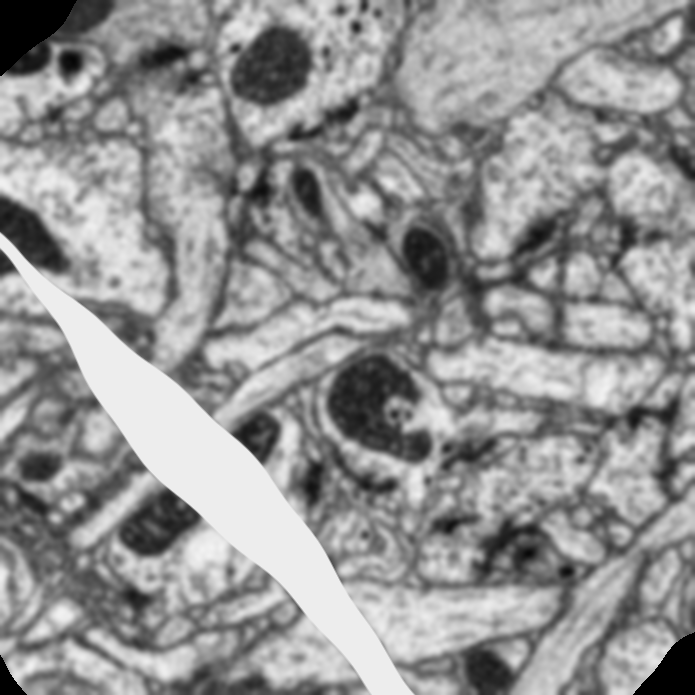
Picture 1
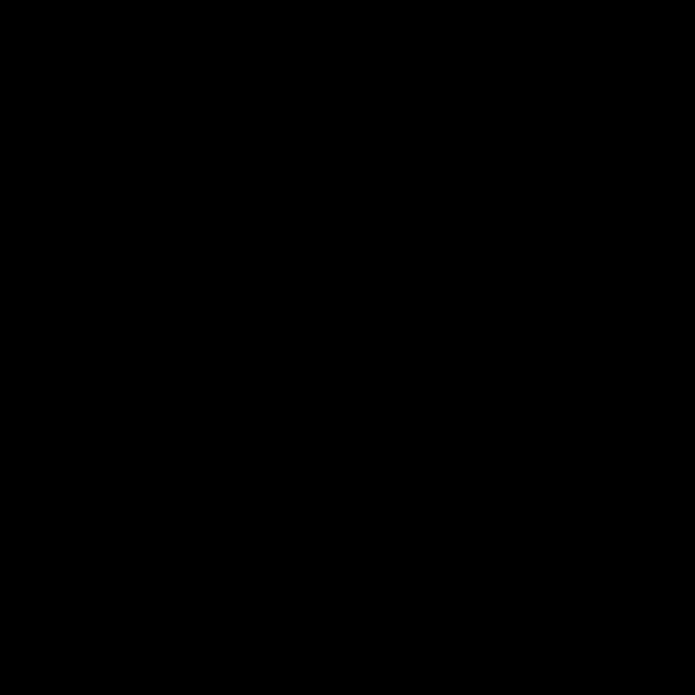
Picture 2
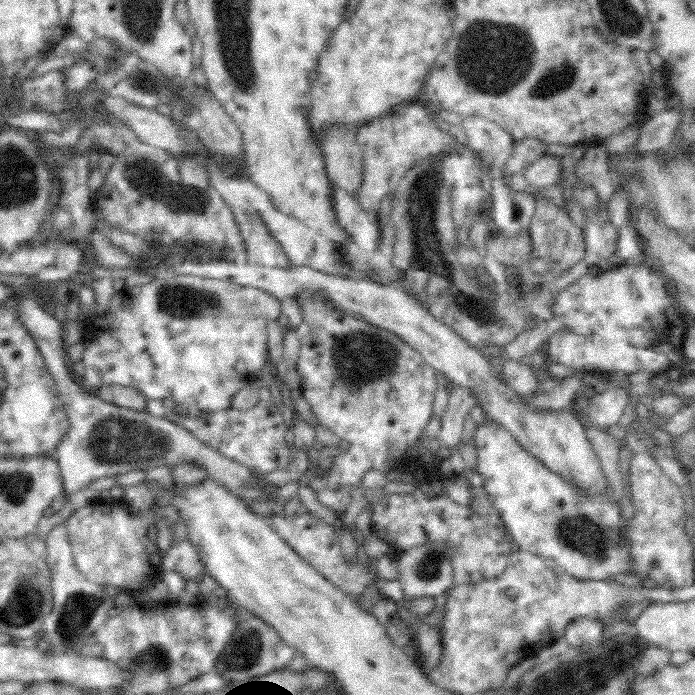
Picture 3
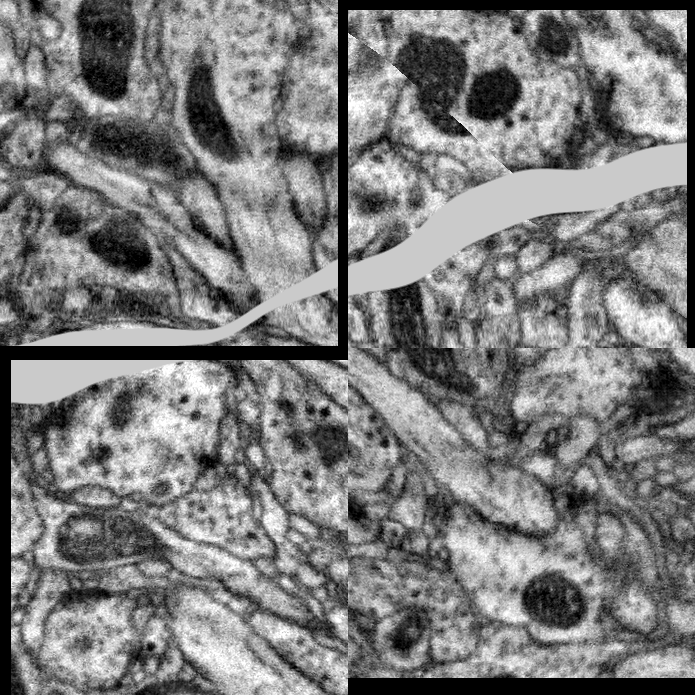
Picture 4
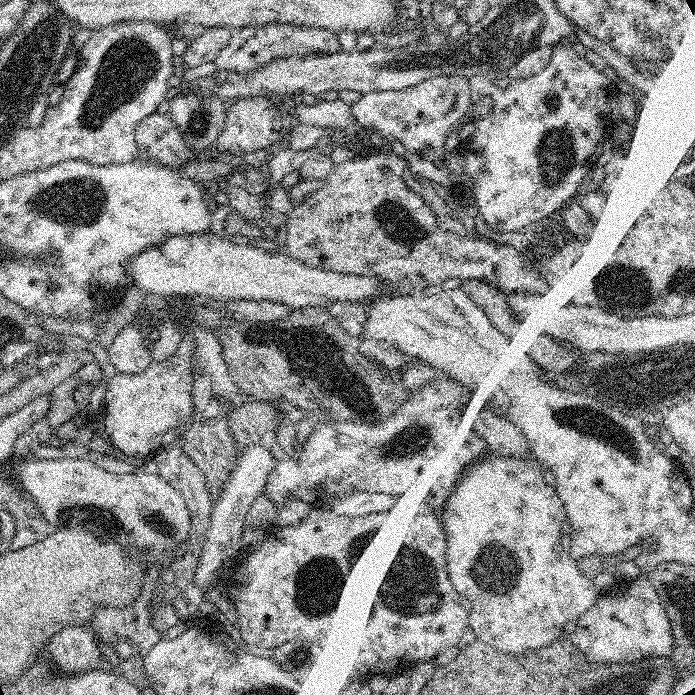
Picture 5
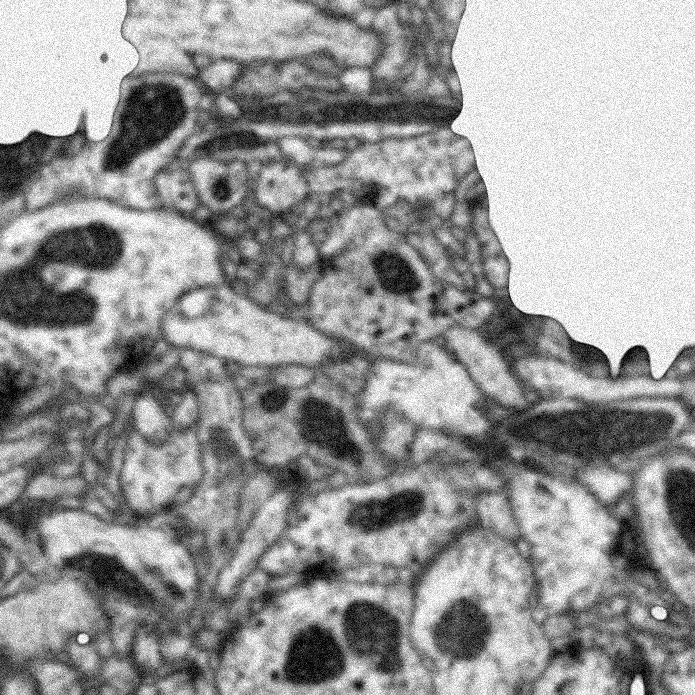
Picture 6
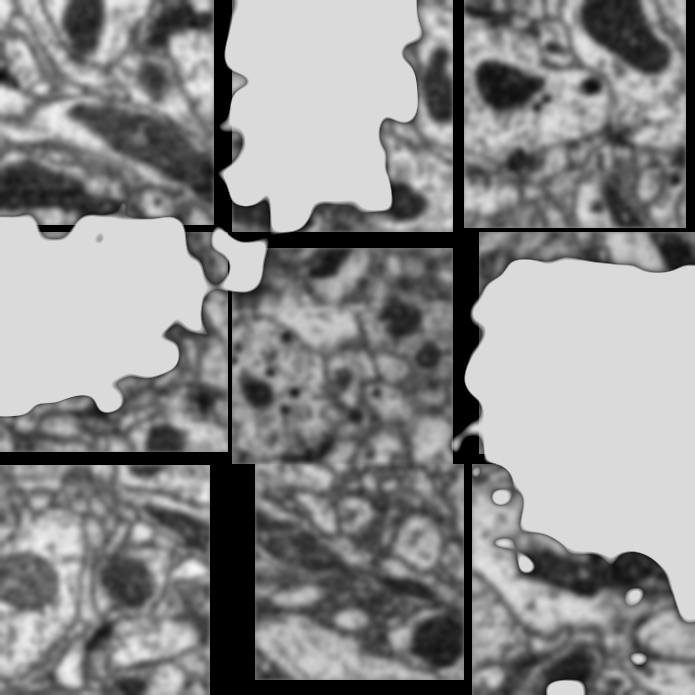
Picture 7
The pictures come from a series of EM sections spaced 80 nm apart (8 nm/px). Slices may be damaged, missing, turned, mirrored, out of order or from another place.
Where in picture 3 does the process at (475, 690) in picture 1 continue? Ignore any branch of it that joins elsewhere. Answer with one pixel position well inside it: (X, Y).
(257, 649)

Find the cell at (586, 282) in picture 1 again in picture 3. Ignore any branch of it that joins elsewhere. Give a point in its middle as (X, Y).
(605, 410)

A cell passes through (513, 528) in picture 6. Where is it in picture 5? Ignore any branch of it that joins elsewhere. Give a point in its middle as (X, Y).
(504, 438)

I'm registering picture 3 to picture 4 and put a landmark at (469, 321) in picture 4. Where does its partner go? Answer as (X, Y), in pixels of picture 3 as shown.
(486, 229)

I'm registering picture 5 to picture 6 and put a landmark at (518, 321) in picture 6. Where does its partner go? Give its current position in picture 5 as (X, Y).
(528, 264)

